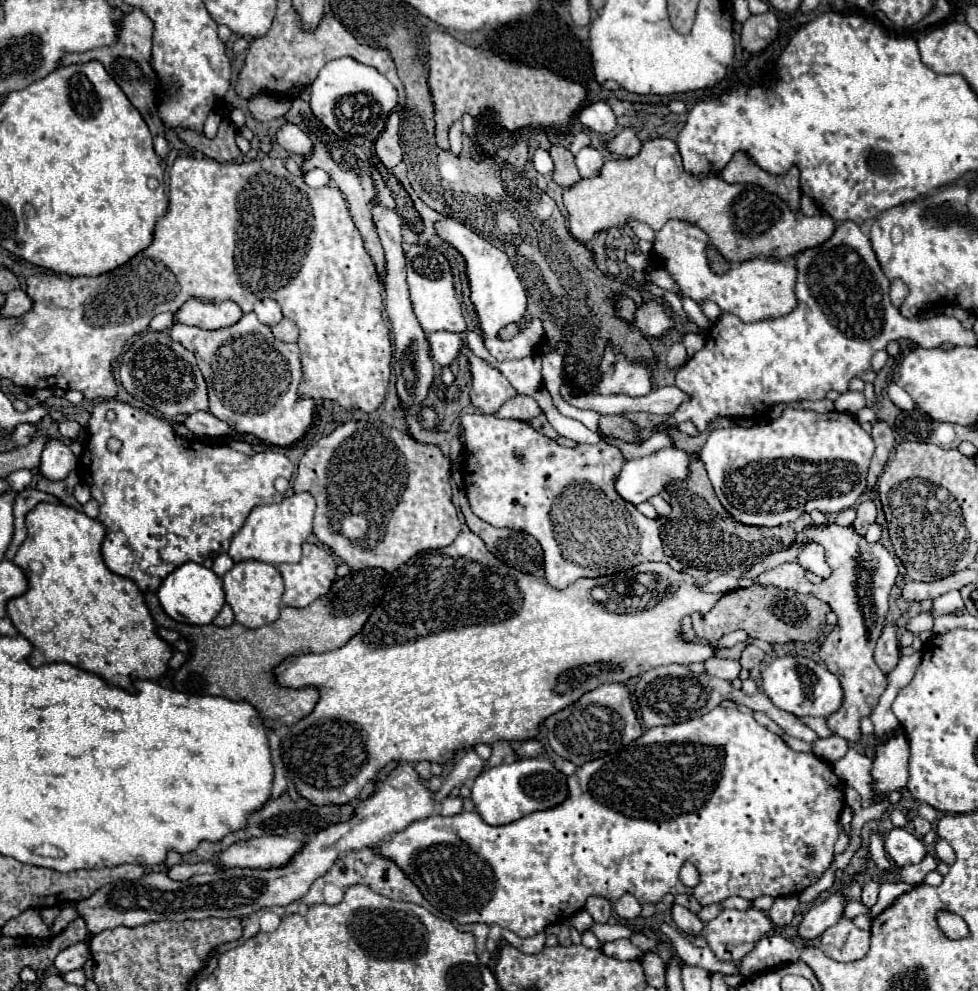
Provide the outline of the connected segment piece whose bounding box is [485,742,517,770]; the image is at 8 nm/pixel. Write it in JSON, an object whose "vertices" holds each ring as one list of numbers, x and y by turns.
{"vertices":[[495,742,491,748,493,748,493,754,491,754,485,770,489,766,499,766,503,762,515,762,517,760,517,754,515,754,515,750,511,748,509,742]]}

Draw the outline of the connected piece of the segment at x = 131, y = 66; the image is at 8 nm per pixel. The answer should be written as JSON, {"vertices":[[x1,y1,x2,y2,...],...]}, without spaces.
{"vertices":[[133,10,133,12,125,14,121,20,117,20,117,26,119,26,119,36,117,36,115,44,105,46,105,48,95,48,89,52,81,52,81,54,67,54,61,58,59,64,69,66,69,64,85,64,91,60,99,60,135,108,153,110,153,106,155,106,153,92,157,88,157,78,153,74,153,68,149,66,153,22,149,22,149,18,145,18,145,14,141,14,141,10]]}

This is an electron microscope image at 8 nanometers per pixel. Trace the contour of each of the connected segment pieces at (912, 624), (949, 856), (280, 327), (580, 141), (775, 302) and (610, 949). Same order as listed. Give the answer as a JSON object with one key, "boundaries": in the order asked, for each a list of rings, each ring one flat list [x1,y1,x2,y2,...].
{"boundaries":[[[921,612,921,614,913,616,913,618,909,618,907,624,905,624,905,628,907,628,909,632,913,632,915,638,919,638,921,632,933,628,933,618,931,618,927,612]],[[939,840,939,842,935,844,935,854,937,854,937,858,939,858,941,862,945,862,945,864,949,864,949,866,955,862,953,848,951,848,945,840]],[[283,318,279,324,275,324,275,326,271,328,271,332,273,332,273,336,279,338,281,342,297,342,297,338,299,338,297,324,291,322,291,320,287,320,287,318]],[[575,132,573,134,573,140,569,144,569,150,575,156,582,148,589,146,589,144,591,144,589,135,583,132]],[[669,220,655,234,653,246,659,256,665,256,665,266,671,272,671,276,679,282,681,292,693,298,695,302,713,300,719,304,721,312,731,312,739,316,743,322,779,318,797,308,797,296,795,296,797,270,791,262,771,262,765,258,755,258,735,264,729,272,717,276,711,272,705,258,707,234,701,228,681,220]],[[617,940,617,942,605,942,601,948,607,956,617,960,641,960,643,950,633,946,629,940]]]}

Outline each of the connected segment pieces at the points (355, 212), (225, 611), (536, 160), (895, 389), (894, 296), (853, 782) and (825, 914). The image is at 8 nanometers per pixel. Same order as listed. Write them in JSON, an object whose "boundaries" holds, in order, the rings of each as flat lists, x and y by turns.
{"boundaries":[[[295,100,293,102,293,108,285,114,285,122,291,122,291,124,297,124,313,142,313,152,307,154,303,166,301,166,301,172,307,174,309,170,313,170,313,166,317,168,323,168,331,180,337,182,339,190,345,194,345,200,349,202,349,212,351,212,351,218,353,218,353,224,357,226,357,230,361,232,363,236,363,244,365,244,365,250,371,254,379,274,383,274,385,270,385,258,383,258,383,250,381,250,381,244,379,244,379,238,377,238,377,232,373,230,373,222,369,218,369,206,371,206,371,198,377,194,375,192,375,184,373,184,373,178,371,178,371,166,369,166,369,158,365,156,365,152,359,148,359,146,353,146,341,138,337,138,329,128,325,128,317,118,315,114,311,112,311,108,303,102,303,100]],[[225,604,225,606,221,608,221,614,217,614,217,618,213,620,213,624,219,626,219,628,227,628,227,626,231,626,233,622,235,622,235,620,233,620,233,610,231,610,229,604]],[[537,148,533,152,533,166,539,174,549,174,553,170,553,160,551,160,549,152,543,150,543,148]],[[889,384,889,398,891,398,899,408,903,408,903,410,915,408,913,398,911,398,903,388,899,388,897,384]],[[893,280,891,282,889,296,891,296,891,302,893,302,895,308,901,308,901,304,903,304,903,300,905,300,907,294,909,294,909,288,907,288,905,282,901,282,901,280]],[[849,749,847,754,833,764,835,774,851,788,855,788,861,798,863,806,869,806,871,802,871,778,869,778,869,766,872,766,872,759,862,756,854,749]],[[833,894,823,904,813,906,803,916,803,920,797,928,797,934,803,940,803,944,815,942,829,926,837,924,839,918,843,916,843,906,845,906,845,898,841,894]]]}

